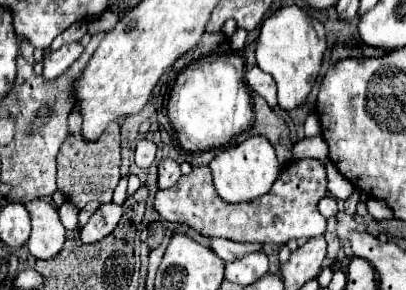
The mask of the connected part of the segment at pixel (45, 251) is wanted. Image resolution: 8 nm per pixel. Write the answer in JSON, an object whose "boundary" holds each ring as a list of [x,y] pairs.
{"boundary":[[[48,200],[26,202],[32,218],[32,234],[28,238],[28,250],[36,258],[54,258],[66,242],[66,228],[62,226],[56,208]]]}

